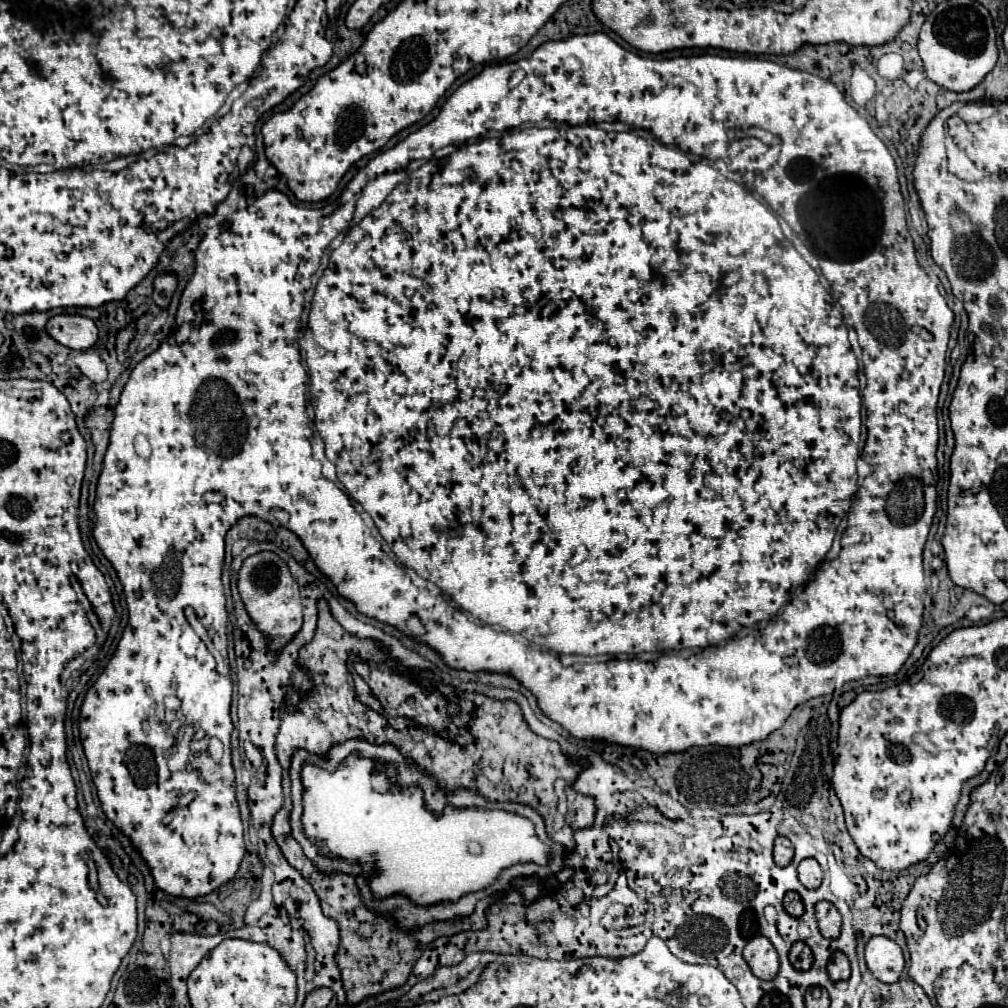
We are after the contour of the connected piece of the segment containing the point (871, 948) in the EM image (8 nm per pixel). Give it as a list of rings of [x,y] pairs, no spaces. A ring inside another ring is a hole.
[[[871,937],[865,947],[865,961],[881,983],[897,983],[903,971],[901,947],[887,937]]]

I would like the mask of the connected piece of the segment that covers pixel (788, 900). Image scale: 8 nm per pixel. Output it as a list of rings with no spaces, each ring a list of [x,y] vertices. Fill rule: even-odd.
[[[789,891],[789,893],[785,895],[783,907],[785,907],[785,911],[787,911],[789,915],[793,915],[793,917],[801,917],[803,911],[805,911],[805,909],[803,909],[803,901],[801,901],[801,895],[795,893],[795,891]]]

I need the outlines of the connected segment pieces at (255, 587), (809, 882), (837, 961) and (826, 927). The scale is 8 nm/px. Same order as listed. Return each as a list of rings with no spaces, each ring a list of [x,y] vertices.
[[[261,551],[261,553],[255,553],[251,557],[247,557],[239,569],[239,593],[243,597],[243,603],[247,607],[247,613],[249,617],[255,621],[255,625],[267,633],[273,643],[271,647],[273,649],[281,649],[287,641],[291,641],[295,637],[295,633],[301,629],[301,623],[303,623],[303,607],[301,607],[301,597],[299,597],[299,587],[287,567],[287,563],[273,551]]]
[[[809,857],[809,859],[803,859],[799,863],[799,881],[807,889],[817,889],[821,885],[821,879],[823,879],[823,871],[821,871],[817,859]]]
[[[835,951],[829,965],[827,965],[827,971],[829,971],[829,977],[833,981],[847,981],[849,975],[851,975],[851,967],[849,967],[849,959],[847,955],[843,955],[841,951]]]
[[[819,901],[815,905],[815,917],[817,917],[817,925],[823,937],[835,939],[841,933],[841,915],[833,903]]]

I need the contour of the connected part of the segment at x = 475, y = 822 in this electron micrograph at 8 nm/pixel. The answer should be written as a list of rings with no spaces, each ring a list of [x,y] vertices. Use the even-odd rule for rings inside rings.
[[[351,755],[343,765],[337,767],[335,773],[327,773],[327,771],[315,767],[315,765],[305,765],[301,777],[303,777],[303,787],[305,787],[305,791],[303,791],[303,807],[305,807],[305,811],[303,811],[303,825],[305,825],[305,833],[307,833],[313,841],[323,843],[329,851],[333,851],[333,853],[345,857],[347,861],[361,861],[365,873],[369,873],[373,867],[377,867],[377,869],[379,869],[379,875],[377,875],[377,877],[371,877],[371,881],[369,881],[369,883],[371,883],[371,889],[373,889],[373,893],[375,893],[377,897],[387,897],[387,895],[391,895],[391,893],[403,893],[403,895],[411,897],[415,903],[419,903],[419,905],[431,905],[431,903],[437,903],[437,901],[457,901],[457,899],[459,899],[461,895],[465,895],[465,893],[485,889],[489,883],[495,881],[495,877],[499,875],[499,871],[501,871],[503,867],[509,867],[509,865],[515,865],[515,863],[527,863],[527,861],[533,861],[533,863],[539,863],[539,865],[545,865],[545,863],[547,863],[549,849],[537,839],[535,827],[533,827],[533,823],[531,823],[529,819],[519,817],[519,815],[513,815],[513,813],[507,813],[507,811],[501,811],[501,809],[485,811],[485,809],[475,809],[475,807],[469,807],[469,809],[453,809],[453,807],[447,807],[441,817],[435,817],[431,811],[427,811],[427,809],[423,807],[423,793],[421,793],[421,789],[411,787],[411,789],[407,789],[407,791],[401,791],[401,789],[395,785],[395,769],[393,769],[393,767],[389,767],[389,769],[385,771],[385,777],[387,777],[387,781],[389,781],[389,789],[383,791],[383,793],[381,793],[381,791],[375,791],[373,785],[371,785],[371,781],[373,781],[373,773],[371,773],[371,771],[373,771],[373,769],[375,769],[375,763],[371,763],[371,759],[361,759],[361,757],[357,757],[357,755]],[[467,841],[479,841],[481,847],[483,847],[483,853],[481,853],[481,855],[471,855],[471,853],[467,851]]]

